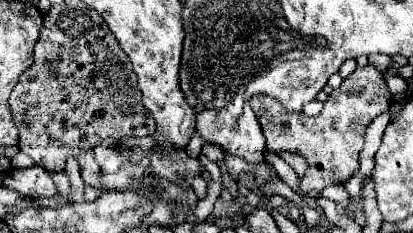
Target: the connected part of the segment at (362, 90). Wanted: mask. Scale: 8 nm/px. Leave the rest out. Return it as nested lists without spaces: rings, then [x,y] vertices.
[[[367,65],[355,69],[347,79],[343,79],[341,87],[329,95],[321,115],[317,117],[289,113],[269,95],[253,95],[249,105],[263,127],[269,151],[293,151],[307,159],[309,171],[301,179],[301,191],[305,195],[315,195],[327,185],[345,183],[359,171],[359,153],[363,149],[365,129],[377,115],[389,109],[391,93],[387,91],[383,73],[373,65]]]

